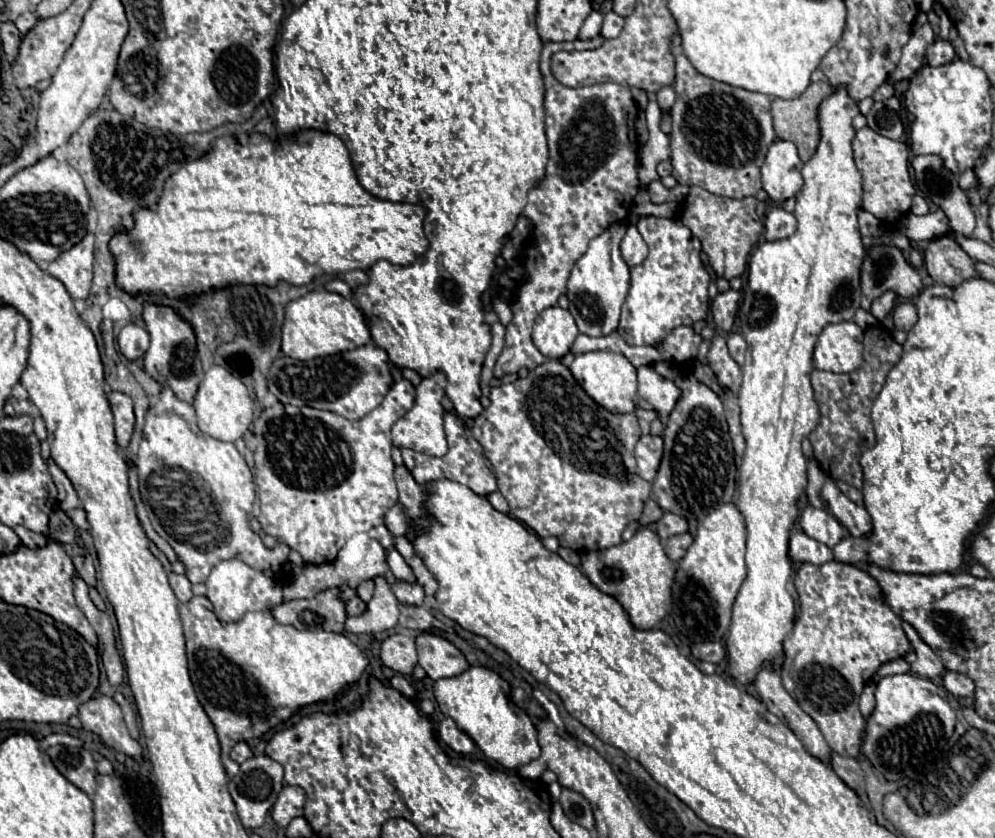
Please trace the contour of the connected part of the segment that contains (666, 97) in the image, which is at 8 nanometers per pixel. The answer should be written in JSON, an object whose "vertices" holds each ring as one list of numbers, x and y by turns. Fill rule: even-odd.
{"vertices":[[663,86,659,92,657,92,657,102,661,106,661,110,669,110,675,102,675,90,673,86]]}

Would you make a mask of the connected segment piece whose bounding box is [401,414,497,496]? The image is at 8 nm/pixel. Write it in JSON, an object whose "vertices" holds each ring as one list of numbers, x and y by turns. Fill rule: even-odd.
{"vertices":[[445,414,445,434,447,434,447,442,449,442,449,452,445,456,429,456,423,452,415,452,415,450,401,450,403,452,403,462,407,466,407,470,413,474,415,482,425,486,437,478,449,478,453,482,459,482,463,486,469,486,475,494,479,496,489,496,493,492,497,492,497,476,495,470,491,466,491,462,485,456,485,450,481,448,481,444,473,438,471,430,465,426,465,422,455,416,455,414]]}

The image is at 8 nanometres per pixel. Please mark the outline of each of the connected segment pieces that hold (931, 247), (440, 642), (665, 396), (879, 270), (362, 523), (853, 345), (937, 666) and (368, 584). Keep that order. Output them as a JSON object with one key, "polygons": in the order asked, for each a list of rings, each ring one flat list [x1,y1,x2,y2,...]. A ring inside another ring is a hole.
{"polygons":[[[941,236,927,244,925,248,925,268,935,284,943,284,947,288,957,288,969,278,979,278,973,260,953,236]],[[419,634,415,638,419,664,431,680,459,676,469,668,465,656,449,640,435,634]],[[641,366,637,370,639,380,639,396,653,404,655,412,661,418,667,418,675,408,677,400,681,398,681,390,675,382,659,376,651,366]],[[873,246,861,270,861,308,869,310,871,302,887,290,897,292,901,298,913,298,923,290,921,276,907,264,901,250,893,246]],[[399,380,391,386,391,390,387,392,387,396,383,398,383,402,367,416,363,416,361,420,347,420,335,412,325,412,325,410,315,410,315,408,309,408,309,406,303,406,303,408,297,408,297,406,291,406,291,404,285,404,283,406,283,412,281,416,275,416,273,414,273,408,267,408,261,412,261,416,255,420,253,424,253,434,257,438,257,448,255,448,255,484,259,488,259,502,261,502,261,514,259,514,259,522,261,522,261,528,265,534,271,534,275,536,279,542,287,542,291,546,291,550,297,550,307,562,313,562,313,564,321,564,321,562,331,562,335,560,337,556,337,550,343,546,345,538,355,534,355,532,367,532,369,528,373,526,379,526,383,524,383,518,387,514,387,510,397,502,397,486,395,486,395,464,391,460,391,426,407,412,411,410,413,406,413,400,415,400,415,388,411,382,407,380]],[[839,322,839,324,827,324,815,344,813,354,813,366,817,370,829,370,829,372,853,372,863,364,863,342,855,336,863,336,863,330,853,322]],[[903,622,903,630,905,630,907,638,911,640,915,654,917,654,917,660,911,664,911,670,925,678,935,678,935,676,939,676,939,672,945,672,945,666,941,664,939,656,919,638,919,634,907,622]],[[365,580,357,586,357,596,363,600,363,602,369,602,371,596,373,596,373,590,375,590,375,582,373,580]]]}

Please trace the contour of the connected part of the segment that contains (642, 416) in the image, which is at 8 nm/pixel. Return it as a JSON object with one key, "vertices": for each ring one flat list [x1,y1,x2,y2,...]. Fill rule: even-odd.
{"vertices":[[637,408,635,414,637,414,637,418,639,418,639,426,641,426,643,434,649,434,649,424,657,418,657,414,655,414,655,412,647,412,647,410,643,410,643,408]]}

